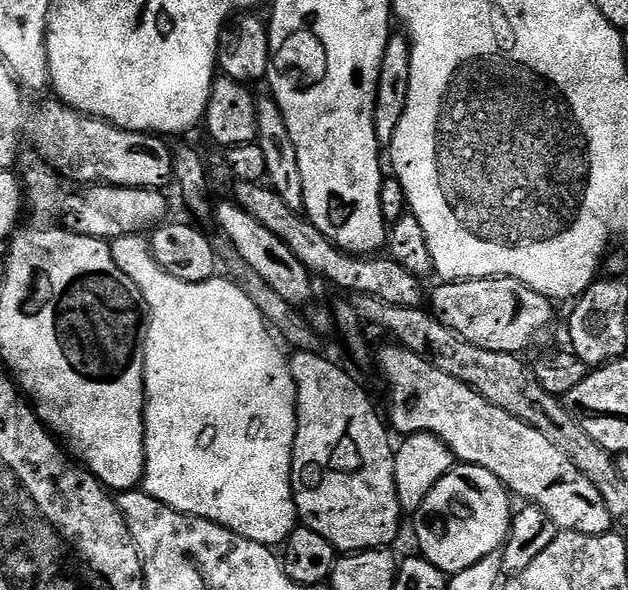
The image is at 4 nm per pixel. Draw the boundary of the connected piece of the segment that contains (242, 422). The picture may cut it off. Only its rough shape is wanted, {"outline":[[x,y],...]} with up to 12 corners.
{"outline":[[111,242],[143,292],[155,500],[280,547],[289,358],[225,276]]}

